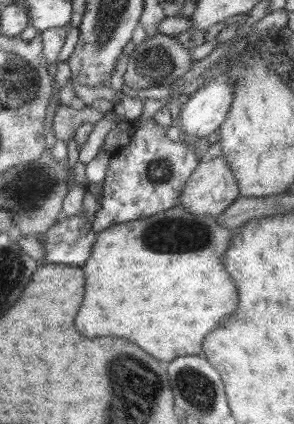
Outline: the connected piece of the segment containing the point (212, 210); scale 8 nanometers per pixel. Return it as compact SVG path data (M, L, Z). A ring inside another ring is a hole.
M222 156L206 157L183 184L176 206L193 215L216 217L238 196L234 175Z

